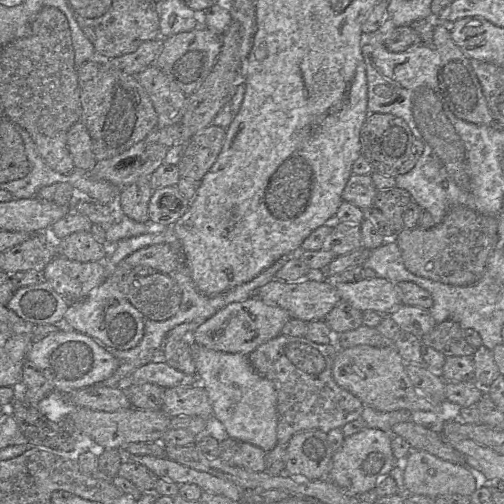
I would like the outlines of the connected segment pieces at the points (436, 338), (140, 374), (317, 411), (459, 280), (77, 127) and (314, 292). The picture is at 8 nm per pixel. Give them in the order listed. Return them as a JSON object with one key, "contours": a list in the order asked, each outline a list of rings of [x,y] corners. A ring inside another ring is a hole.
{"contours":[[[[450,320],[437,324],[421,338],[421,342],[424,346],[432,347],[446,357],[472,357],[476,350],[464,338],[464,330],[460,325]]],[[[165,362],[148,363],[126,377],[118,383],[118,388],[126,390],[134,385],[151,383],[162,387],[163,389],[193,386],[198,383],[197,375],[188,375],[176,370]]],[[[280,334],[258,346],[247,355],[254,370],[271,381],[277,393],[277,444],[287,445],[291,437],[301,431],[321,430],[328,433],[334,428],[342,428],[345,424],[359,418],[364,404],[352,393],[336,384],[332,376],[334,359],[338,347],[335,342],[318,344],[303,337]]],[[[465,206],[451,208],[441,223],[430,229],[401,230],[394,238],[404,265],[416,276],[452,286],[472,286],[485,274],[488,258],[498,242],[498,221]]],[[[78,121],[67,133],[67,148],[72,157],[75,170],[90,171],[97,163],[92,151],[92,142],[86,126]]],[[[305,278],[298,282],[272,280],[255,290],[252,297],[285,309],[291,318],[306,323],[324,320],[341,301],[334,280]]]]}

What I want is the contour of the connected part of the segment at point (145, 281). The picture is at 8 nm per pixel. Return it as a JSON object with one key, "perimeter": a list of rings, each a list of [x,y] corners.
{"perimeter":[[[130,271],[120,281],[120,290],[146,319],[154,321],[171,318],[181,304],[176,282],[159,272],[141,277]]]}

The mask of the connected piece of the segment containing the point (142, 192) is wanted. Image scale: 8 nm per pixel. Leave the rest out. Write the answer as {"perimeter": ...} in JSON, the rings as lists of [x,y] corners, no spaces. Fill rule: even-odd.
{"perimeter":[[[149,177],[120,189],[120,213],[139,223],[149,223],[148,205],[153,193]]]}

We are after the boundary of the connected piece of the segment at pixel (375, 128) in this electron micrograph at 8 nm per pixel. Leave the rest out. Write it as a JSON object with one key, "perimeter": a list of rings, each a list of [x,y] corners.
{"perimeter":[[[369,113],[360,131],[360,156],[368,161],[373,172],[397,177],[411,171],[417,163],[419,157],[413,153],[414,139],[402,118],[392,114]]]}

